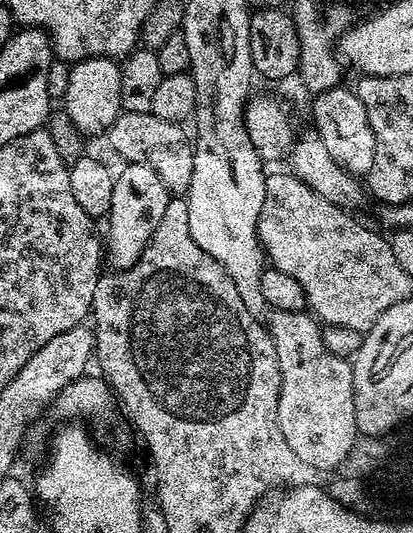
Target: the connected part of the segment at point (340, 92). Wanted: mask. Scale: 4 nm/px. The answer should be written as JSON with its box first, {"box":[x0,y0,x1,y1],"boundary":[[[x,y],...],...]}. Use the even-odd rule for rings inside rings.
{"box":[312,84,377,176],"boundary":[[[342,84],[327,92],[316,95],[313,101],[312,129],[321,137],[327,152],[331,152],[348,174],[354,176],[368,175],[371,160],[375,160],[377,141],[371,128],[371,120],[367,120],[367,108],[363,108],[363,100],[359,100],[356,89]]]}

